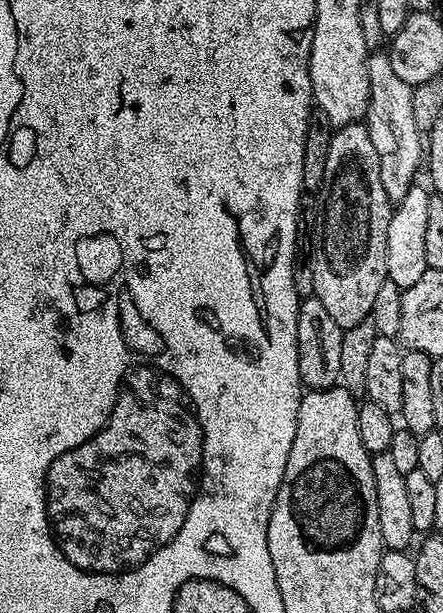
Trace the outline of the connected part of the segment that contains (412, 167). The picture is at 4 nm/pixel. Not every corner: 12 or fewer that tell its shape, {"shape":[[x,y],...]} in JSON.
{"shape":[[371,52],[365,125],[392,204],[416,185],[424,139],[412,86]]}

